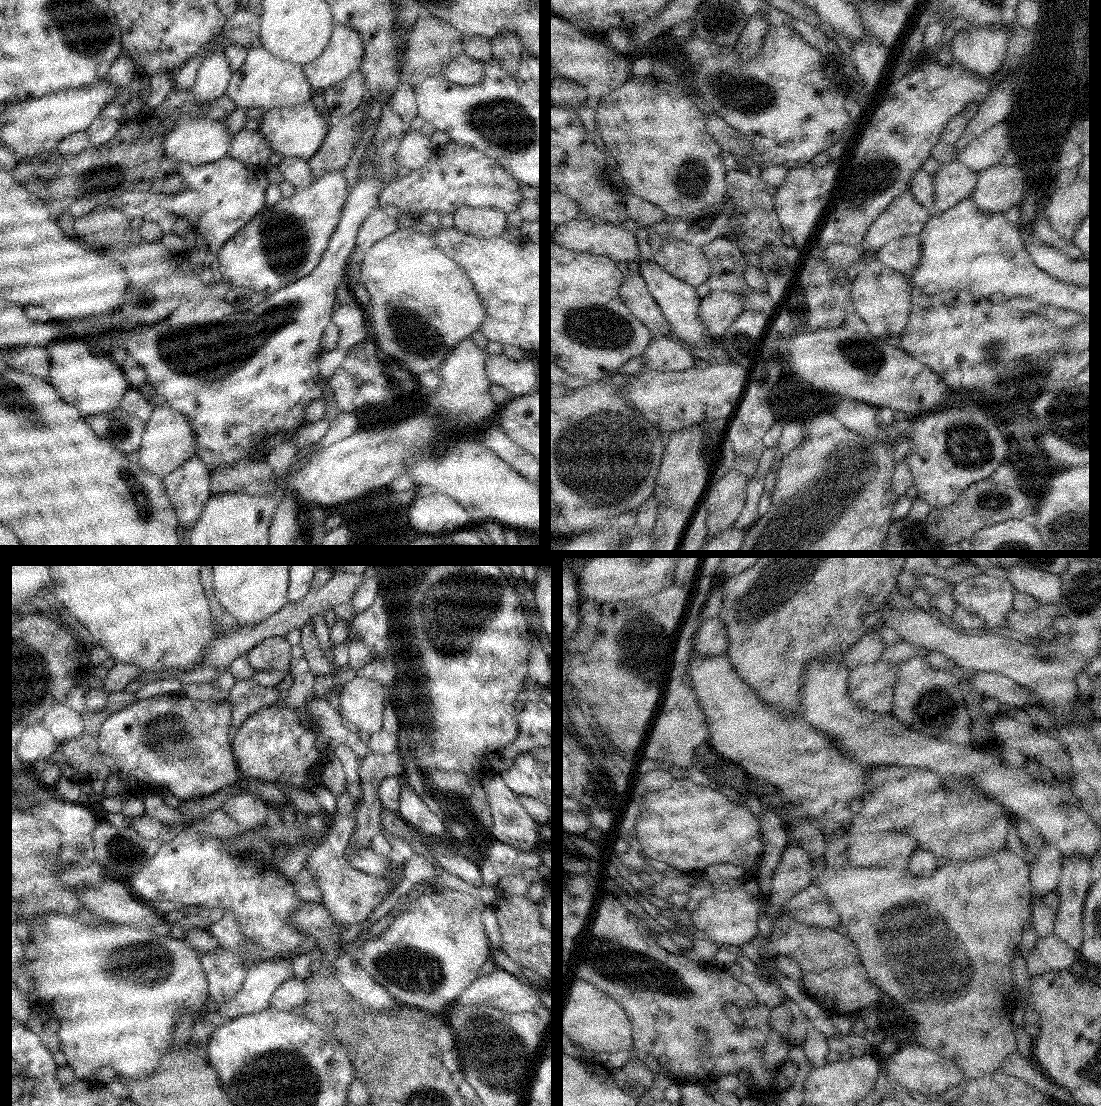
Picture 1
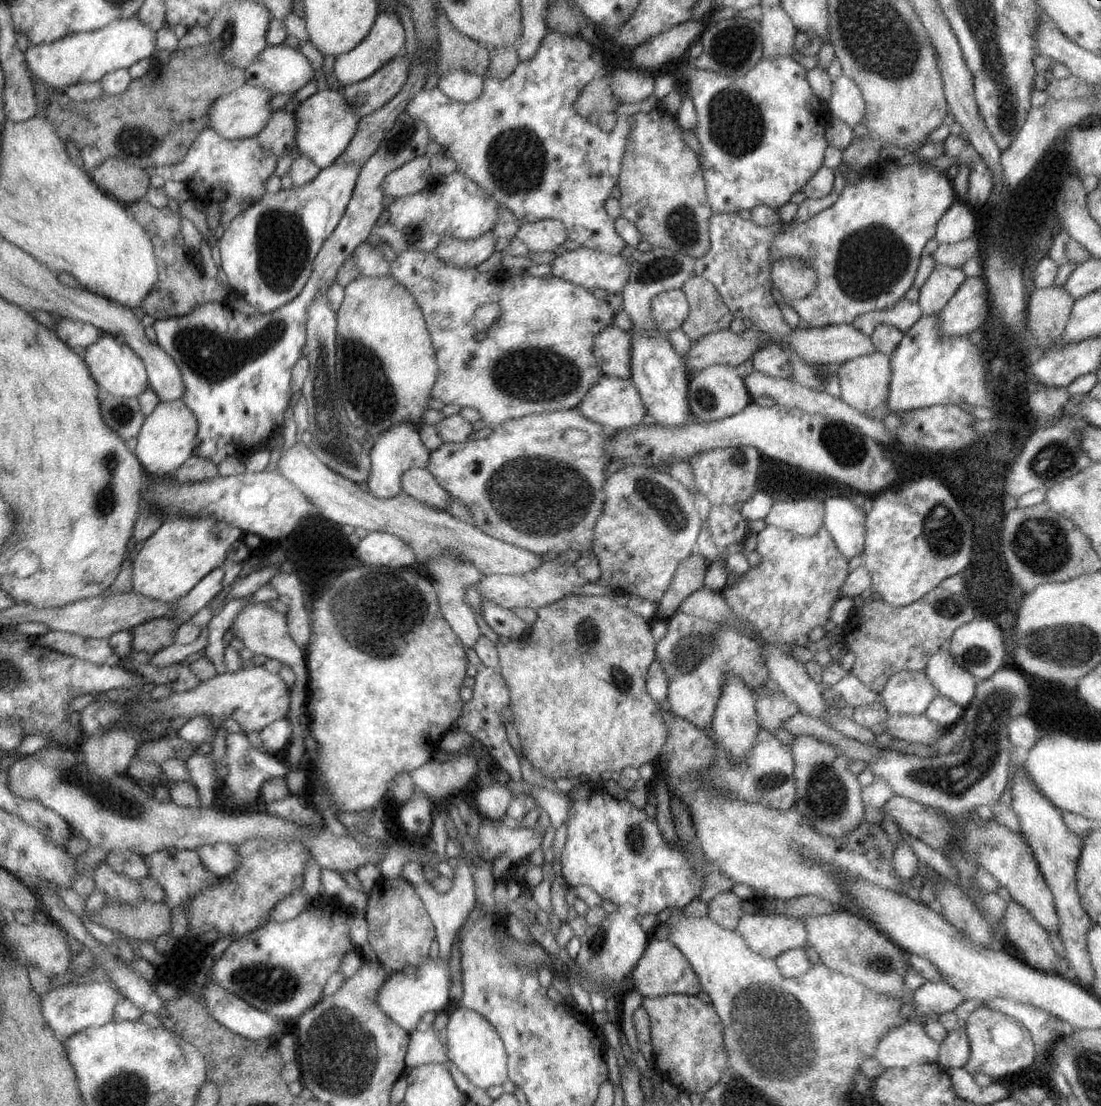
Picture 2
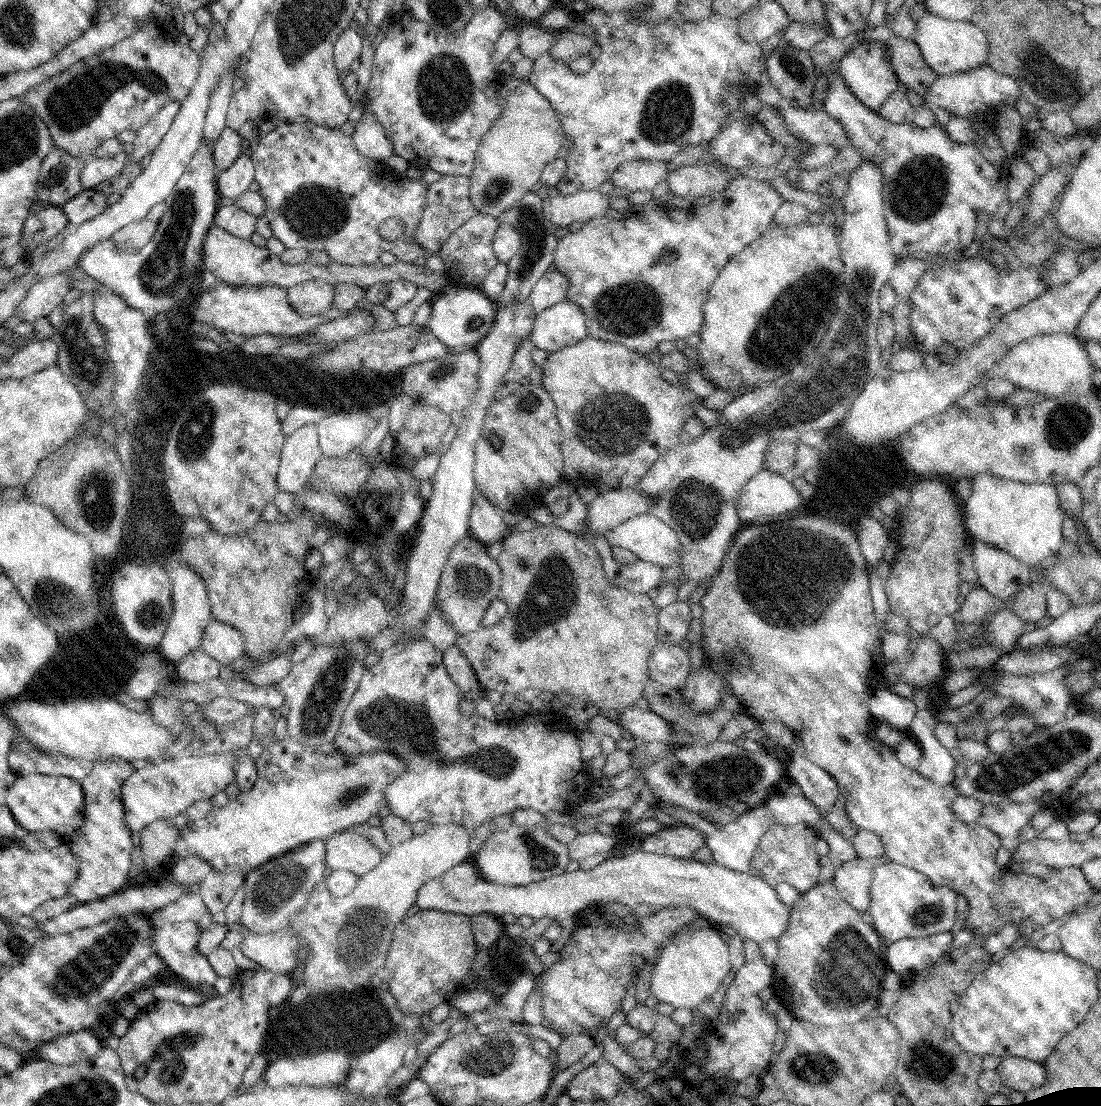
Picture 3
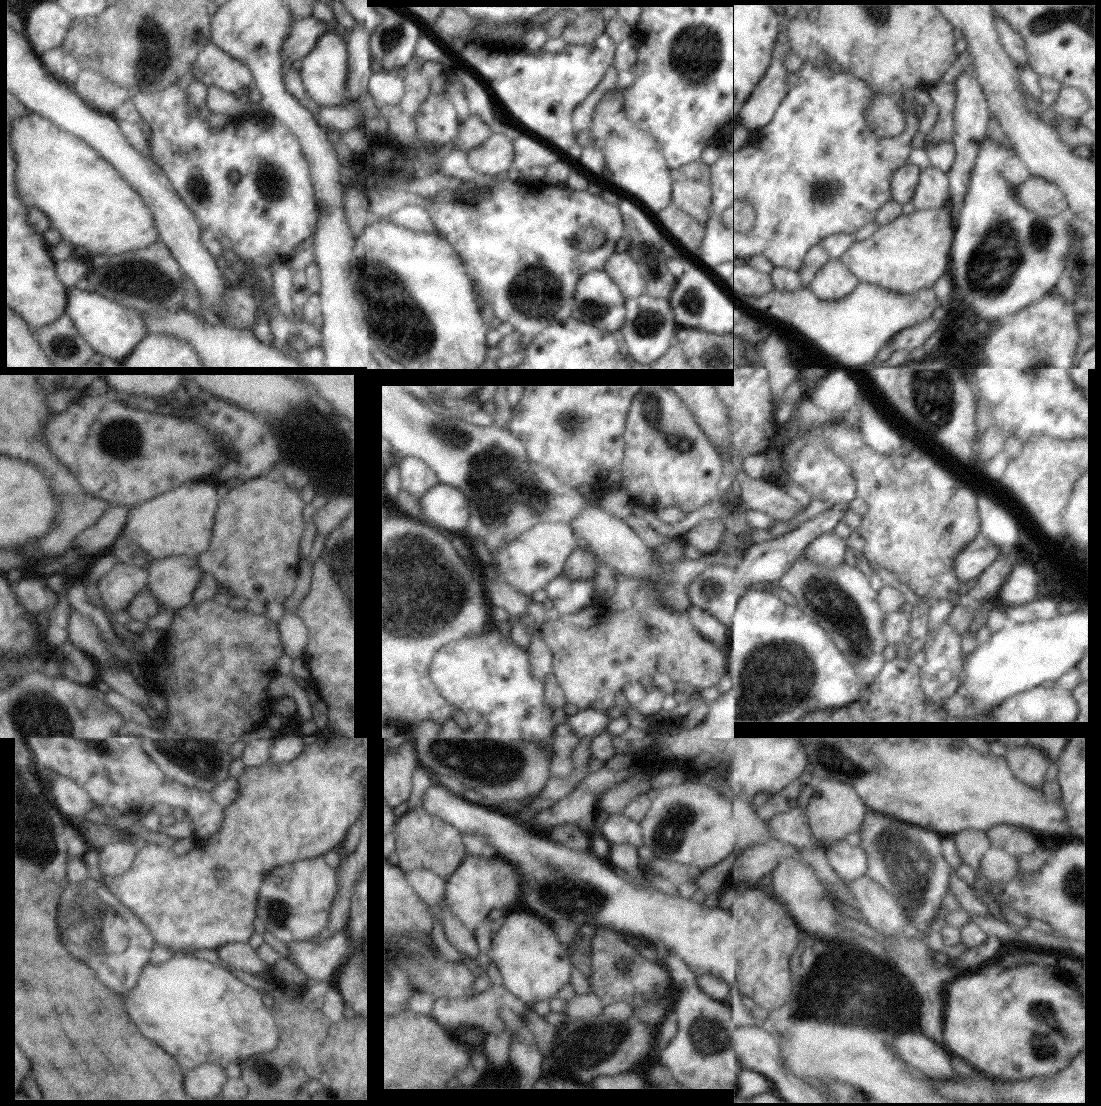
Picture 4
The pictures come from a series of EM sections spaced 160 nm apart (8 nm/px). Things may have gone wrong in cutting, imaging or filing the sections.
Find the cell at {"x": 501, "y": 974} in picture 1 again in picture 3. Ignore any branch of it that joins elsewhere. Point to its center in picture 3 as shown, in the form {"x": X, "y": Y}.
{"x": 728, "y": 897}

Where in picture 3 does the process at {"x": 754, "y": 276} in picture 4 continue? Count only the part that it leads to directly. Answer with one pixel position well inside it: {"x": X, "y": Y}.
{"x": 393, "y": 294}

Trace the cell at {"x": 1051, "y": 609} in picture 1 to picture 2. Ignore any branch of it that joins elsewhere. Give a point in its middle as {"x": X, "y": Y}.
{"x": 913, "y": 729}

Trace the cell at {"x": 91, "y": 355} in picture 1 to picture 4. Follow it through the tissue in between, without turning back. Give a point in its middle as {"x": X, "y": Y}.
{"x": 112, "y": 330}

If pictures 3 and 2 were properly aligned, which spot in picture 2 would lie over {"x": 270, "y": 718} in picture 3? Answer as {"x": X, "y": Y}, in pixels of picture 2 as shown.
{"x": 875, "y": 770}

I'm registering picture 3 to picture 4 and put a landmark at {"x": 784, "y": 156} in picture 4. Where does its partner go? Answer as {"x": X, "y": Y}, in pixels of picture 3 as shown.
{"x": 365, "y": 187}

